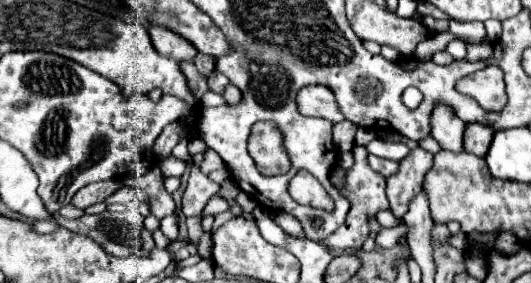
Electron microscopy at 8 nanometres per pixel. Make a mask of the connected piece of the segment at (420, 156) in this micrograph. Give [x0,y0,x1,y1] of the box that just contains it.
[386,146,432,218]

